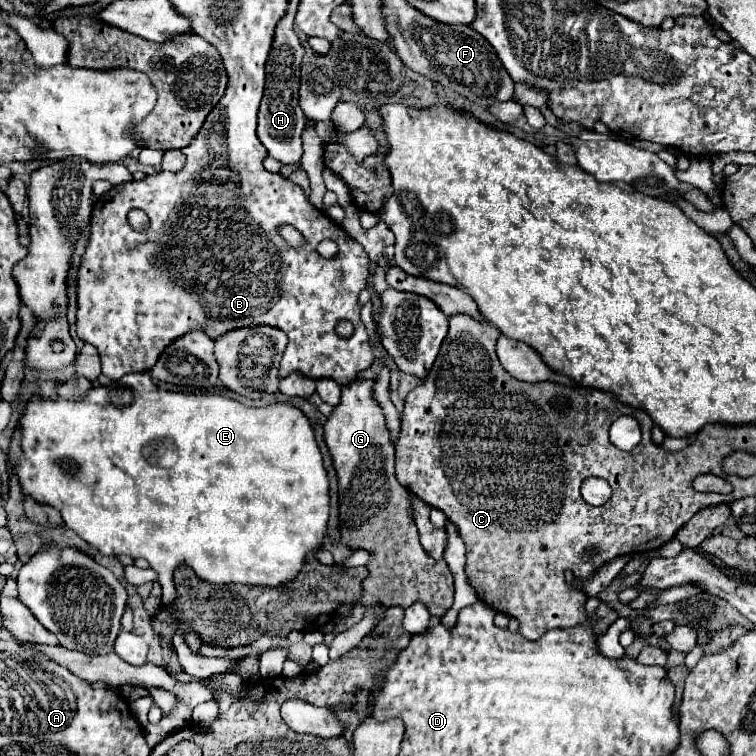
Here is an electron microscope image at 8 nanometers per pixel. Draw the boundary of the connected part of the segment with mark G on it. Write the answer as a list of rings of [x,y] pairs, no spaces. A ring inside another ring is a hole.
[[[355,380],[353,384],[345,386],[345,388],[343,388],[343,394],[341,394],[341,404],[333,410],[333,414],[329,416],[329,420],[327,420],[327,424],[325,424],[325,444],[327,444],[329,454],[331,454],[331,458],[333,458],[333,466],[335,466],[337,482],[339,482],[339,492],[337,492],[337,494],[339,494],[339,534],[341,534],[341,542],[343,542],[345,546],[349,546],[351,550],[367,550],[367,552],[371,554],[371,560],[369,560],[369,564],[367,564],[369,574],[367,574],[367,578],[363,580],[363,590],[361,590],[361,600],[359,600],[359,604],[365,606],[365,608],[375,608],[375,612],[373,612],[375,620],[383,620],[387,608],[391,608],[391,606],[401,606],[403,609],[406,609],[409,608],[413,602],[419,600],[419,602],[423,602],[423,604],[429,608],[429,612],[431,612],[433,616],[441,618],[441,616],[451,608],[451,604],[453,604],[453,576],[451,576],[451,572],[449,572],[449,568],[447,568],[447,564],[445,564],[445,560],[433,560],[433,558],[421,548],[421,544],[419,544],[419,534],[417,534],[415,522],[413,522],[413,518],[411,518],[411,496],[409,496],[407,488],[403,488],[403,486],[397,482],[397,478],[395,478],[395,448],[393,448],[393,444],[391,444],[389,430],[385,428],[385,416],[383,416],[383,412],[381,412],[381,406],[371,398],[371,388],[373,388],[373,380]]]

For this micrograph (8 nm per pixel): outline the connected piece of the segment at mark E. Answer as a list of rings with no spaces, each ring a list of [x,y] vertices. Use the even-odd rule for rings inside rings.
[[[137,372],[137,374],[125,374],[121,380],[111,380],[109,384],[101,384],[101,386],[93,386],[83,398],[79,400],[67,400],[67,398],[61,398],[61,396],[53,396],[53,398],[47,398],[47,396],[41,396],[41,394],[33,394],[29,398],[29,404],[25,406],[25,412],[23,416],[19,418],[19,430],[21,430],[21,458],[17,460],[9,460],[7,462],[7,472],[11,476],[11,470],[15,472],[17,476],[17,482],[19,482],[19,488],[21,488],[21,494],[23,496],[31,496],[33,500],[41,502],[41,504],[49,504],[53,508],[57,508],[63,516],[63,522],[69,530],[73,530],[75,534],[79,534],[85,542],[89,542],[91,546],[95,546],[101,554],[111,554],[111,556],[121,556],[121,554],[127,554],[127,556],[133,556],[133,558],[145,558],[151,568],[159,574],[159,584],[163,588],[163,608],[169,608],[173,604],[173,600],[177,598],[175,596],[175,586],[173,586],[173,570],[179,566],[179,564],[189,564],[195,574],[203,580],[209,580],[213,584],[263,584],[263,586],[279,586],[283,582],[291,582],[293,578],[297,578],[297,572],[303,568],[303,562],[305,562],[305,556],[307,554],[315,554],[317,548],[323,544],[323,538],[325,538],[325,530],[327,530],[327,518],[329,518],[329,480],[327,480],[327,472],[323,468],[323,458],[321,458],[321,452],[319,452],[319,446],[313,438],[313,428],[309,424],[309,420],[305,418],[305,414],[291,406],[291,404],[269,404],[265,408],[247,408],[243,406],[241,402],[237,400],[229,400],[229,398],[223,398],[223,396],[217,396],[217,394],[183,394],[183,392],[169,392],[169,390],[161,390],[158,388],[147,372]]]

